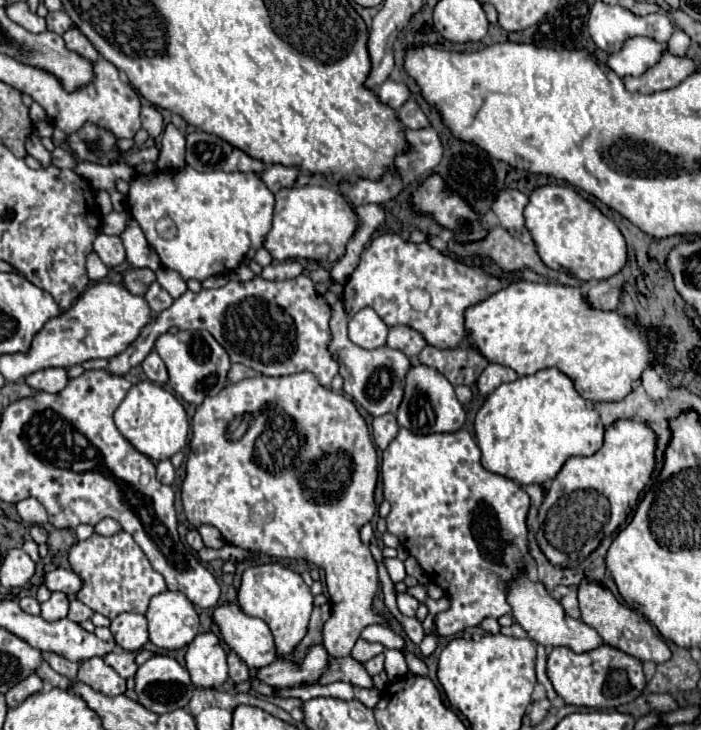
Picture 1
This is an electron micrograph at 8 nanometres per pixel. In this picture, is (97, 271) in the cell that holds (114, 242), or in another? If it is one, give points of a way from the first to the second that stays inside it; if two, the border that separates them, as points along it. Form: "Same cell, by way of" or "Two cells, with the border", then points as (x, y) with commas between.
Two cells, with the border (93, 251), (96, 252), (96, 254), (98, 254), (100, 260), (102, 260), (102, 262), (111, 271)

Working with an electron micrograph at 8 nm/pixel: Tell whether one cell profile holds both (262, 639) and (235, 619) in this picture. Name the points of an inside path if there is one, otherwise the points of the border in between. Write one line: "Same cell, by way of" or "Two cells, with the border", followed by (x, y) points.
Same cell, by way of (256, 643)

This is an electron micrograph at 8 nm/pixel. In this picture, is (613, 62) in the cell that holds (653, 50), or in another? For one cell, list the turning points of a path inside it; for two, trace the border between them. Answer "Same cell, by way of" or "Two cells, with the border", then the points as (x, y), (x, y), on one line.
Same cell, by way of (630, 64)

